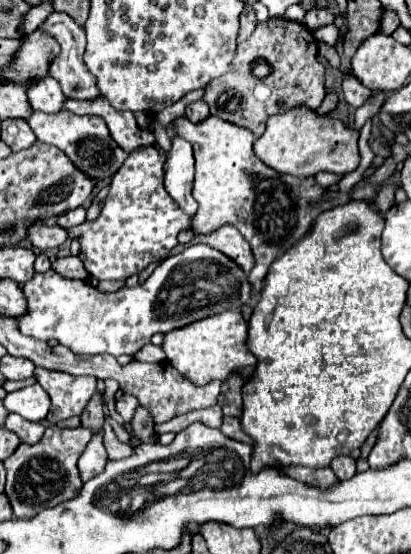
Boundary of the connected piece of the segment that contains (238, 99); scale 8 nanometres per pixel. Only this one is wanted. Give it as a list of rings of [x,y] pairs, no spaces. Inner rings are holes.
[[[270,18],[256,24],[256,30],[238,46],[230,70],[206,86],[202,100],[210,106],[212,116],[244,126],[254,136],[260,136],[270,114],[286,112],[296,104],[316,110],[326,96],[324,82],[326,68],[318,62],[318,40],[314,38],[314,32],[304,24],[286,18]],[[256,60],[258,64],[268,64],[266,76],[256,78]]]

